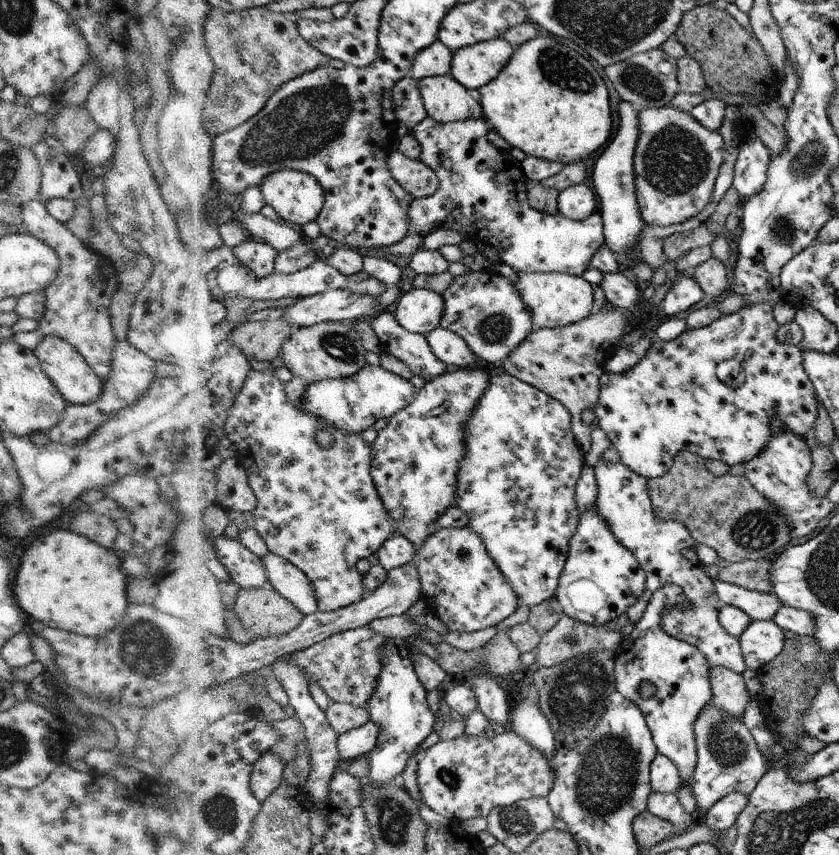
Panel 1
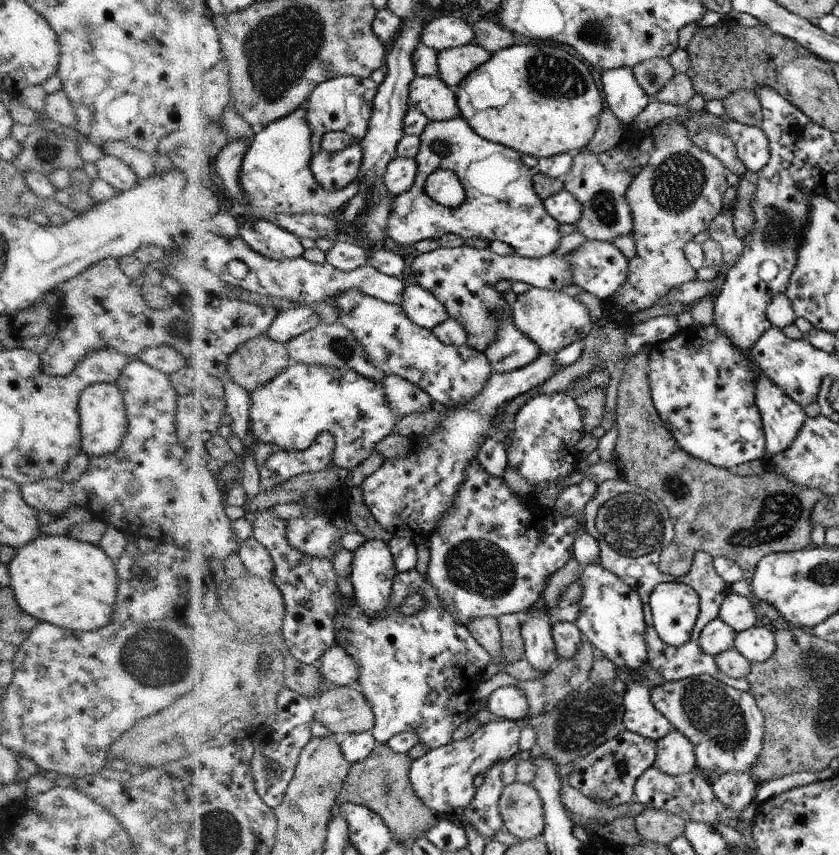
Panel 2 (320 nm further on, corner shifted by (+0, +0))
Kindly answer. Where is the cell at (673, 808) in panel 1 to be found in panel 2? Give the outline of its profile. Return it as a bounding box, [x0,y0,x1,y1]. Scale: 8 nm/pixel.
[634,764,740,831]

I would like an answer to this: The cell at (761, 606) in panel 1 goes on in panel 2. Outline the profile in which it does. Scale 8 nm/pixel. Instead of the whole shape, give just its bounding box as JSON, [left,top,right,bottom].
[718,592,756,633]

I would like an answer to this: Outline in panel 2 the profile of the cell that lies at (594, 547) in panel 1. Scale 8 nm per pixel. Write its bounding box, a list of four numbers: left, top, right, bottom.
[574,560,648,669]

